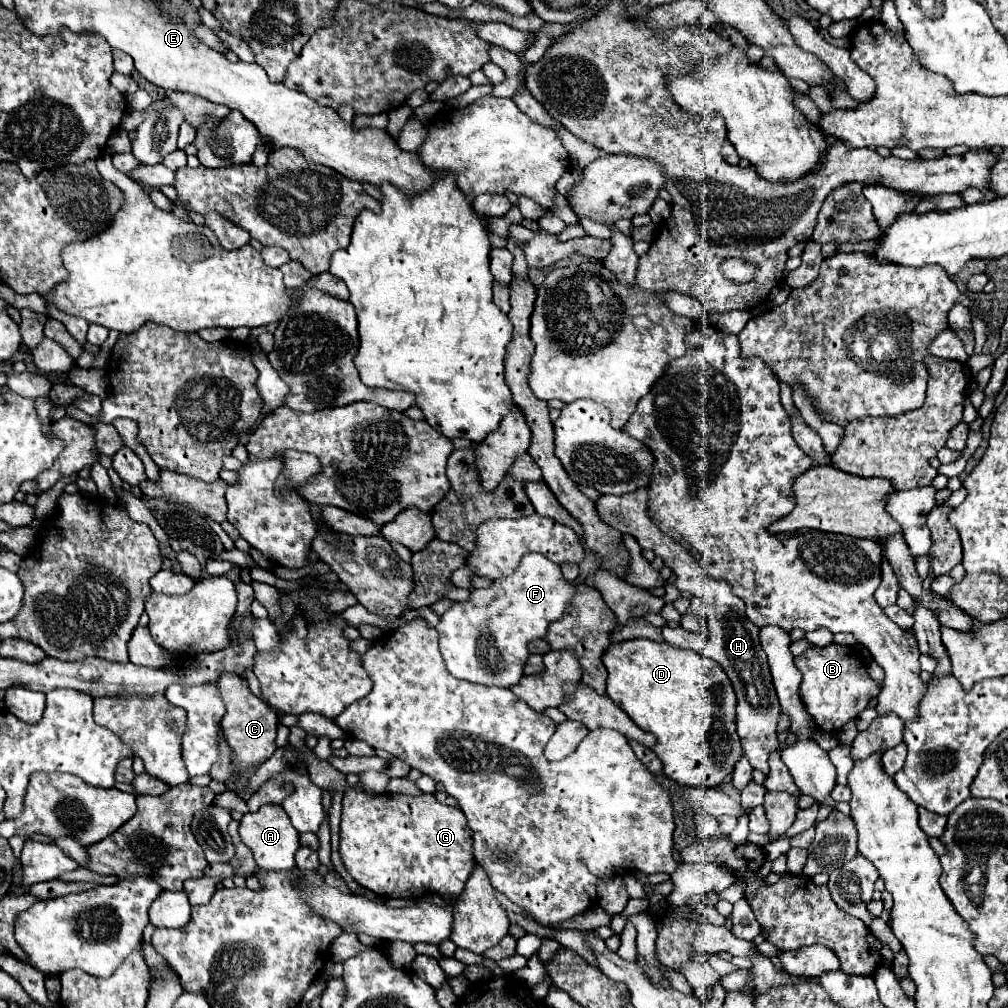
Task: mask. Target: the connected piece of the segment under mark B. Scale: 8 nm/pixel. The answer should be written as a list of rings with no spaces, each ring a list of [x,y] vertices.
[[[827,644],[827,646],[811,646],[801,656],[795,658],[797,668],[803,672],[801,682],[801,698],[809,708],[809,714],[815,718],[821,730],[829,734],[837,734],[851,718],[857,718],[861,710],[867,708],[871,698],[879,694],[877,682],[873,682],[867,674],[867,668],[859,662],[855,652],[849,646]]]

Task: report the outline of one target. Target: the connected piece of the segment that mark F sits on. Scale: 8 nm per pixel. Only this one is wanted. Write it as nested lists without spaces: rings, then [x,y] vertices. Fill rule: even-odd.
[[[525,554],[511,576],[495,580],[489,588],[471,590],[465,602],[453,602],[453,606],[443,616],[439,616],[439,624],[435,626],[435,630],[439,634],[439,650],[447,670],[455,678],[469,680],[473,684],[501,688],[517,684],[523,676],[523,666],[529,658],[527,644],[531,640],[547,636],[549,624],[563,618],[567,606],[573,604],[573,596],[577,592],[577,584],[569,582],[563,576],[559,564],[547,560],[543,554]]]

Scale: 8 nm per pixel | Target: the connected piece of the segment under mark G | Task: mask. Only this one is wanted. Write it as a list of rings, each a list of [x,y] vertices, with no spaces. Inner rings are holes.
[[[349,790],[343,796],[343,816],[341,816],[341,842],[339,842],[339,854],[341,860],[347,868],[347,872],[351,874],[351,878],[361,884],[363,888],[375,892],[377,896],[385,896],[385,898],[417,898],[423,896],[427,892],[437,892],[437,894],[451,894],[451,896],[459,896],[469,880],[469,874],[475,868],[475,860],[473,860],[473,848],[471,848],[471,838],[469,838],[469,826],[465,822],[465,816],[461,814],[461,810],[457,806],[445,806],[441,802],[435,800],[433,794],[419,794],[419,796],[405,796],[405,794],[377,794],[377,796],[369,796],[367,792],[357,792],[357,790]]]

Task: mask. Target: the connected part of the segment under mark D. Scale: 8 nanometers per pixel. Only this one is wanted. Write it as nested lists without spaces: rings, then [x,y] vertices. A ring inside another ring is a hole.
[[[645,638],[611,644],[603,654],[603,664],[609,672],[607,694],[613,698],[643,730],[655,734],[657,742],[651,748],[663,762],[663,774],[681,786],[693,788],[717,788],[733,774],[735,764],[743,758],[743,748],[735,736],[735,690],[721,666],[715,660],[705,658],[693,650],[681,650],[667,642],[653,642]]]

